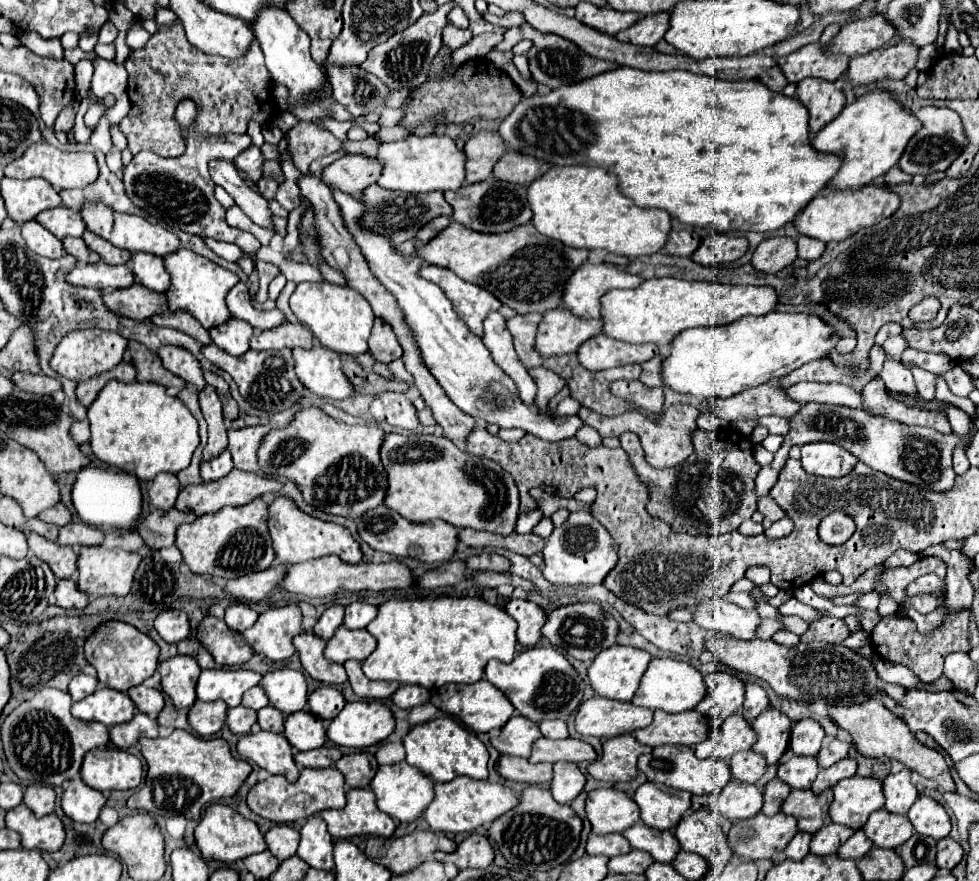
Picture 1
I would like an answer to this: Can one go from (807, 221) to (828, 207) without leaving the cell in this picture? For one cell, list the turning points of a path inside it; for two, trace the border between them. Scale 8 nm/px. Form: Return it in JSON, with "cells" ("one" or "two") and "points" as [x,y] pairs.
{"cells":"one","points":[[809,227]]}

